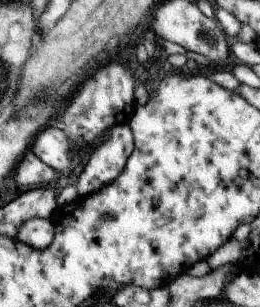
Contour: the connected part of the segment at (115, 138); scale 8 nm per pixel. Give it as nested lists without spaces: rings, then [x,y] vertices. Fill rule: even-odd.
[[[115,125],[110,128],[108,138],[92,150],[86,166],[78,176],[75,185],[78,195],[92,195],[96,190],[113,182],[122,172],[132,148],[133,137],[128,125]]]

